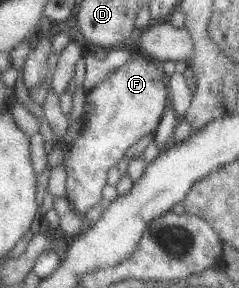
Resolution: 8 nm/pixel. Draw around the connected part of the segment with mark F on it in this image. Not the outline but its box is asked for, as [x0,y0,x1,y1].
[62,55,169,215]

